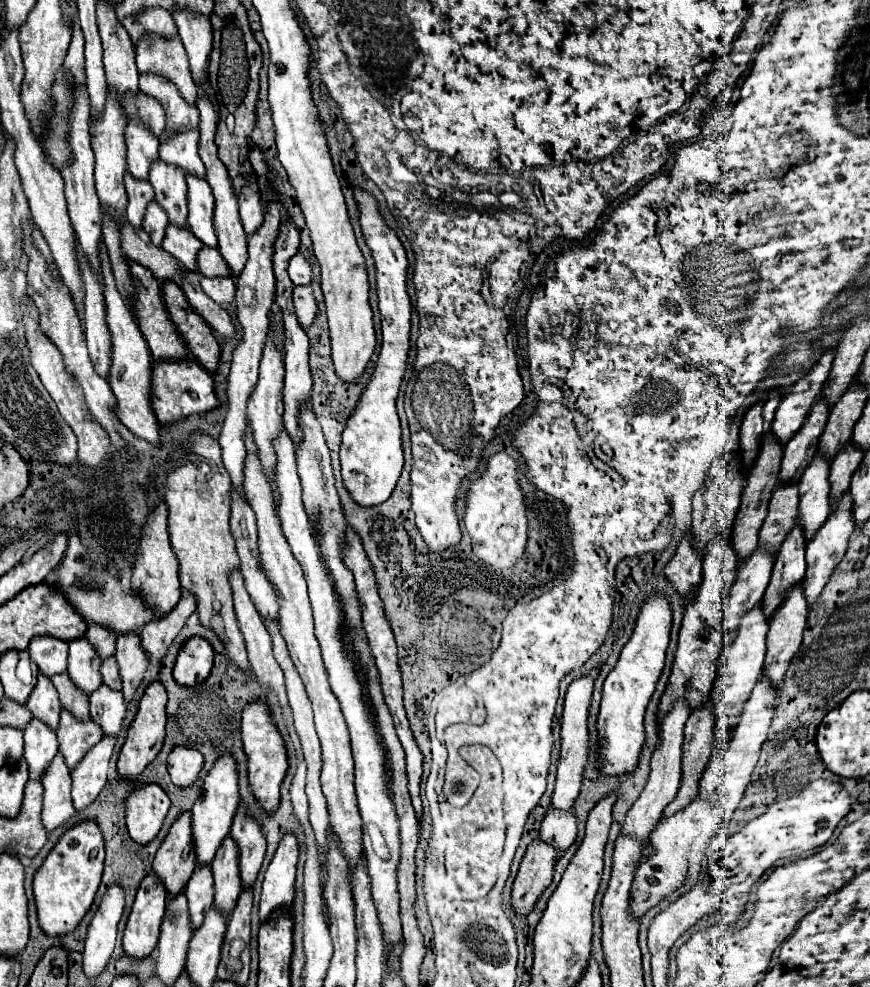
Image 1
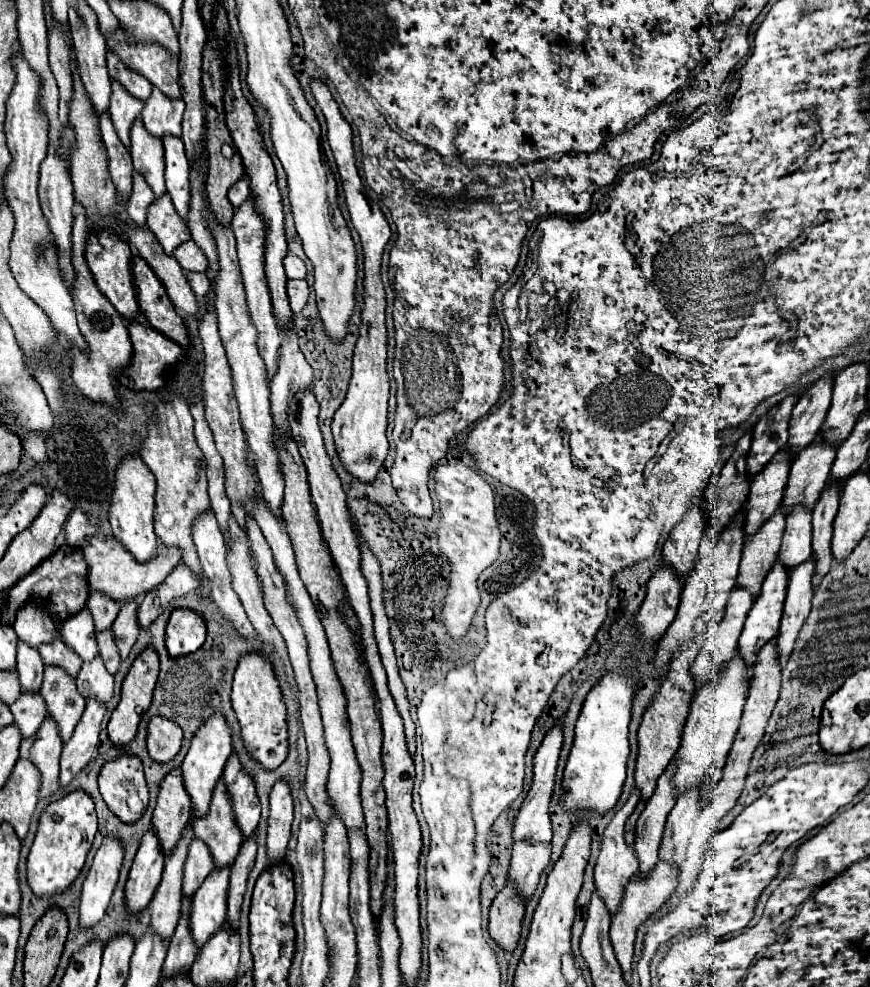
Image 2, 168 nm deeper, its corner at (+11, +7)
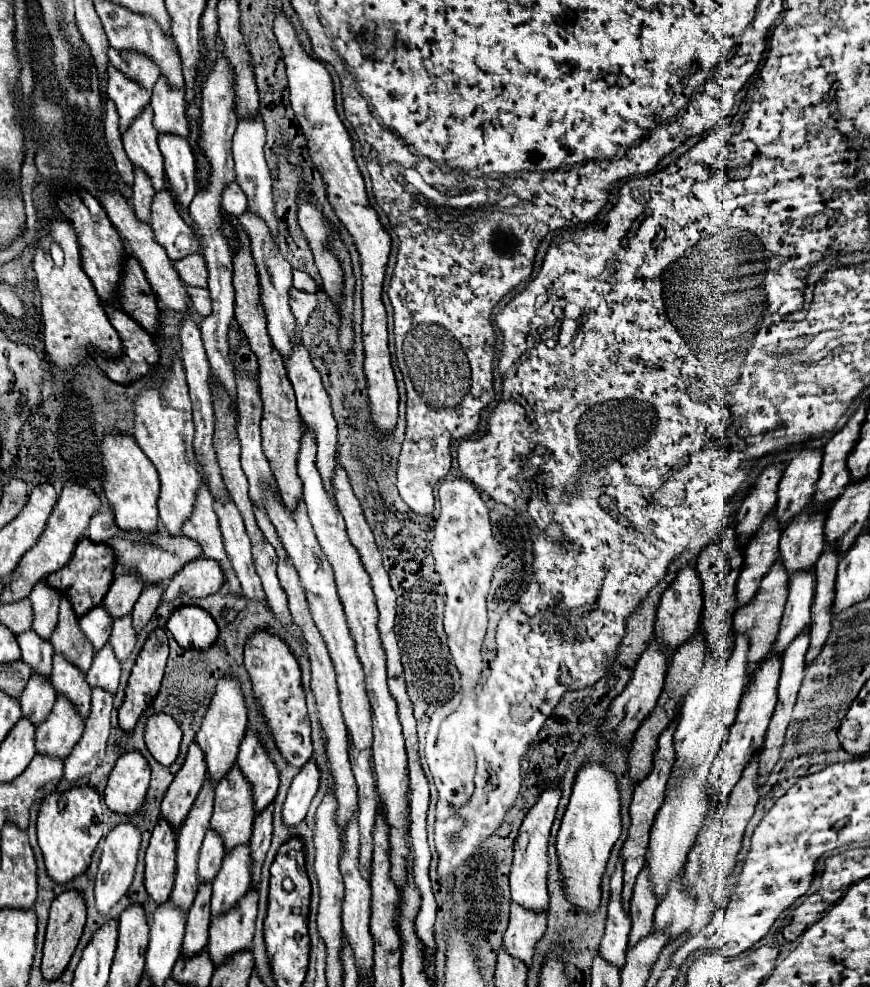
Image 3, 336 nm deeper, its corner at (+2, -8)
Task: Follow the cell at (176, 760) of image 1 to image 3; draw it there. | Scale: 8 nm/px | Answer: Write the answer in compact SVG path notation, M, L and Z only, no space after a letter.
M154 714L148 718L146 724L146 746L150 754L162 764L170 766L178 758L180 742L182 742L182 730L178 728L176 720L168 714Z

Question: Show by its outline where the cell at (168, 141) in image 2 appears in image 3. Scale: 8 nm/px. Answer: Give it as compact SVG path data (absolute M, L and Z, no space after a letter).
M174 134L158 136L158 146L164 156L166 176L170 180L170 192L176 198L178 206L186 210L190 200L196 194L196 158L188 140L182 140Z

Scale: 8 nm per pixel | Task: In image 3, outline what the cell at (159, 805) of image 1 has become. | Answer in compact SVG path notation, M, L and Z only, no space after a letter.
M126 752L118 758L104 790L106 806L116 814L134 816L142 810L150 784L150 766L140 752Z

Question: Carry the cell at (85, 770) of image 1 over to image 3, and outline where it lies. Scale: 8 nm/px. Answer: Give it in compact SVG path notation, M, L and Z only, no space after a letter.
M94 688L92 710L86 720L84 734L64 764L64 778L68 782L76 782L88 776L90 772L94 772L94 768L102 764L110 734L110 714L112 714L112 694L102 688Z

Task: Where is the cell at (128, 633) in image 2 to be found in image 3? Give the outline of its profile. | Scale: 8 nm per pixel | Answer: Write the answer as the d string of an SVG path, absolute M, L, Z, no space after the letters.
M150 586L146 590L142 590L138 602L134 604L134 610L132 610L132 624L134 624L134 630L136 634L140 634L140 630L150 622L150 618L154 616L158 604L160 604L160 598L162 598L162 588L158 586Z

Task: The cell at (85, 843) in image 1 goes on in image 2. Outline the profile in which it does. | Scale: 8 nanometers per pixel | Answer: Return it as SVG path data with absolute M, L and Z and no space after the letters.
M75 789L65 797L61 797L59 801L49 803L41 813L35 841L31 845L31 853L27 859L27 881L33 893L41 897L65 891L79 875L95 833L97 833L95 803L87 791Z

